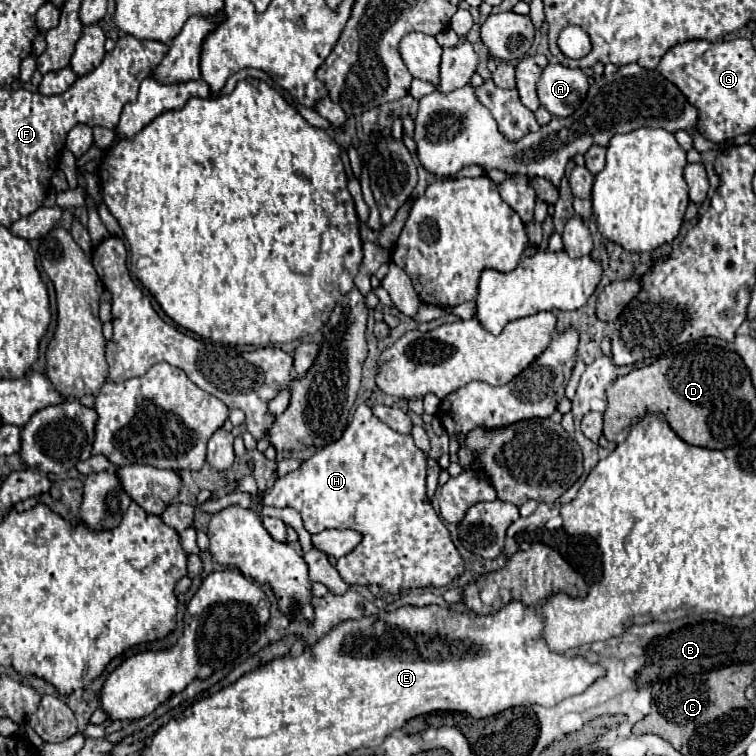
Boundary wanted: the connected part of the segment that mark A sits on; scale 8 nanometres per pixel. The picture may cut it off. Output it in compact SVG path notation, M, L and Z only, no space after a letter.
M549 63L537 83L541 105L555 117L569 117L587 95L589 83L581 69L569 69L559 63Z

